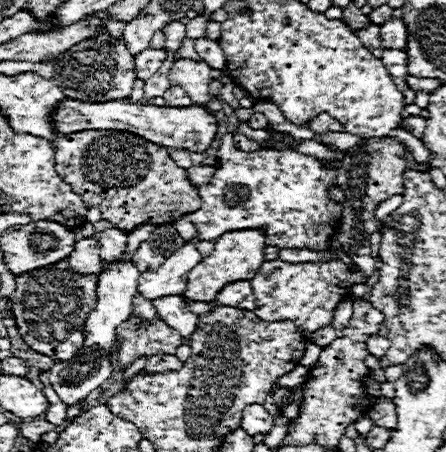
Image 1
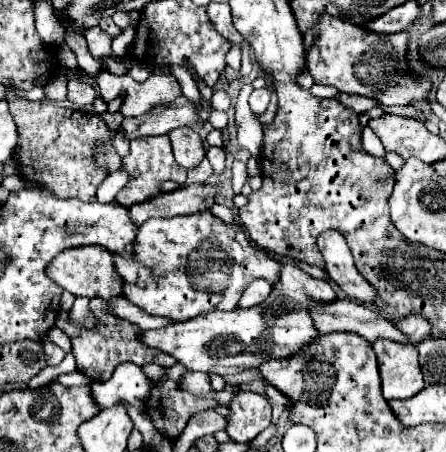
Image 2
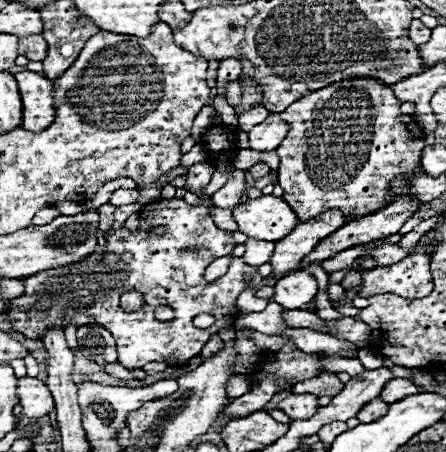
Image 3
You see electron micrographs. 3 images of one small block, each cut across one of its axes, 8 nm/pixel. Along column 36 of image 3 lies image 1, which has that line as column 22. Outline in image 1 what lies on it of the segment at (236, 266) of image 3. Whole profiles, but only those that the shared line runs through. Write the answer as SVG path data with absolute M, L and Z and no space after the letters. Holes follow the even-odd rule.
M68 260L18 274L16 290L10 300L22 340L32 350L54 360L68 360L74 356L80 350L80 344L84 344L84 320L98 300L96 284L96 274L78 274L70 268Z

